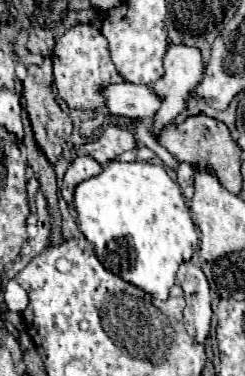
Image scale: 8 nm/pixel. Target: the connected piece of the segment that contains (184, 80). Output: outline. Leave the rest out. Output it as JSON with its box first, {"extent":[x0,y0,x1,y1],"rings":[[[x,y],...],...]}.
{"extent":[151,44,203,136],"rings":[[[171,44],[171,46],[167,48],[165,58],[163,58],[163,68],[165,68],[165,74],[163,74],[159,80],[155,80],[155,82],[151,84],[153,92],[155,92],[155,94],[159,96],[159,100],[161,100],[161,108],[159,108],[157,114],[153,116],[153,128],[151,128],[151,132],[153,132],[155,136],[159,136],[159,134],[187,108],[189,98],[193,98],[195,88],[197,88],[197,84],[199,84],[201,78],[203,78],[201,52],[199,52],[199,50],[193,50],[191,46],[175,46],[175,44]]]}

